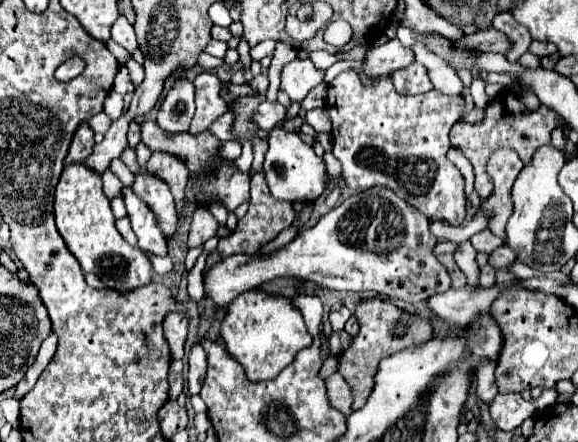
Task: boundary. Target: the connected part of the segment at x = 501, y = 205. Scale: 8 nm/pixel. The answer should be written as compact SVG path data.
M498 149L492 155L492 161L488 161L488 173L494 179L494 193L492 201L482 201L482 207L496 209L496 221L492 221L490 229L502 239L504 239L504 225L512 215L512 197L510 197L512 183L516 181L522 167L524 163L510 149Z

